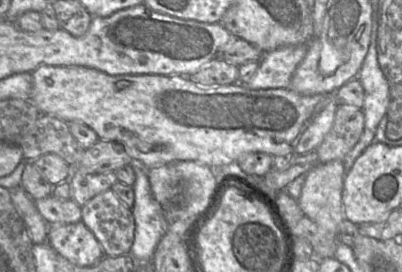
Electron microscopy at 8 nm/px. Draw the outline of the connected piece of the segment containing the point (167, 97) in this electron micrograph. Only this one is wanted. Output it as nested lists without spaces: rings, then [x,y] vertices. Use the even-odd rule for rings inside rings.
[[[41,65],[37,67],[32,74],[32,91],[29,99],[41,111],[42,114],[48,114],[60,118],[67,122],[79,121],[93,129],[99,139],[120,144],[126,153],[146,168],[150,169],[156,166],[175,163],[177,161],[195,161],[205,164],[209,167],[220,167],[236,162],[244,153],[264,152],[271,156],[285,155],[287,153],[297,153],[299,155],[315,150],[322,142],[325,135],[331,129],[339,102],[335,92],[320,93],[310,96],[300,95],[290,88],[272,88],[272,89],[250,89],[241,82],[221,86],[200,86],[193,83],[187,76],[182,75],[159,75],[159,74],[120,74],[109,75],[98,69],[70,65],[70,66],[52,66]]]

